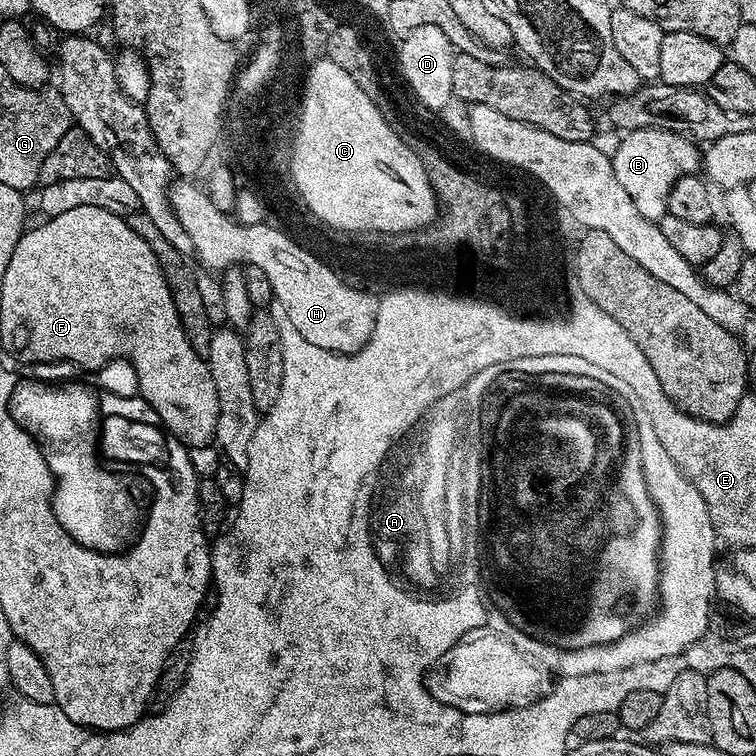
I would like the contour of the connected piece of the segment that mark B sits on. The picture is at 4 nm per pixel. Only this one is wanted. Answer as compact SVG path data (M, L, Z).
M664 128L629 129L611 155L612 169L622 188L629 194L638 212L658 222L667 215L669 192L680 177L695 175L700 166L699 145L689 137Z

